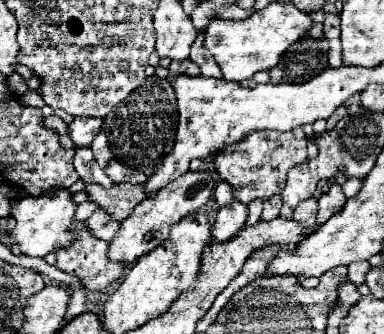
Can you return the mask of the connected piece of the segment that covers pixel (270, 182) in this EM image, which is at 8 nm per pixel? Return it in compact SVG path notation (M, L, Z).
M295 127L291 131L253 131L245 135L239 143L227 145L219 149L219 153L213 157L213 171L221 177L221 181L229 183L239 203L251 203L253 199L269 199L275 193L283 191L285 179L291 167L303 163L307 159L307 139L301 127Z

